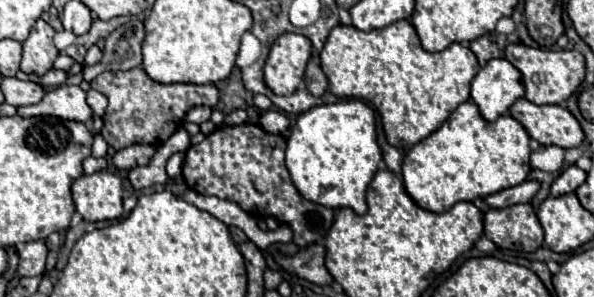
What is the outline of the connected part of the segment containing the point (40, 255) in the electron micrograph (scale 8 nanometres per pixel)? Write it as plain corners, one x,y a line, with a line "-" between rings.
41,240
19,244
19,268
17,272
21,276
39,276
45,270
45,258
47,258
47,246

